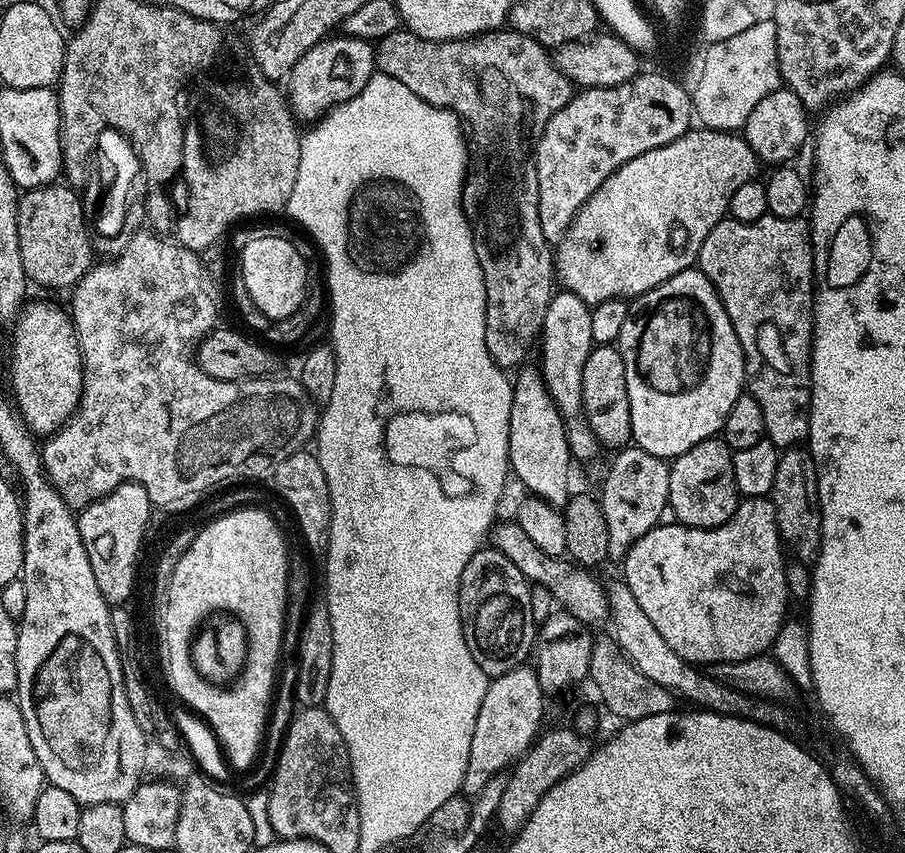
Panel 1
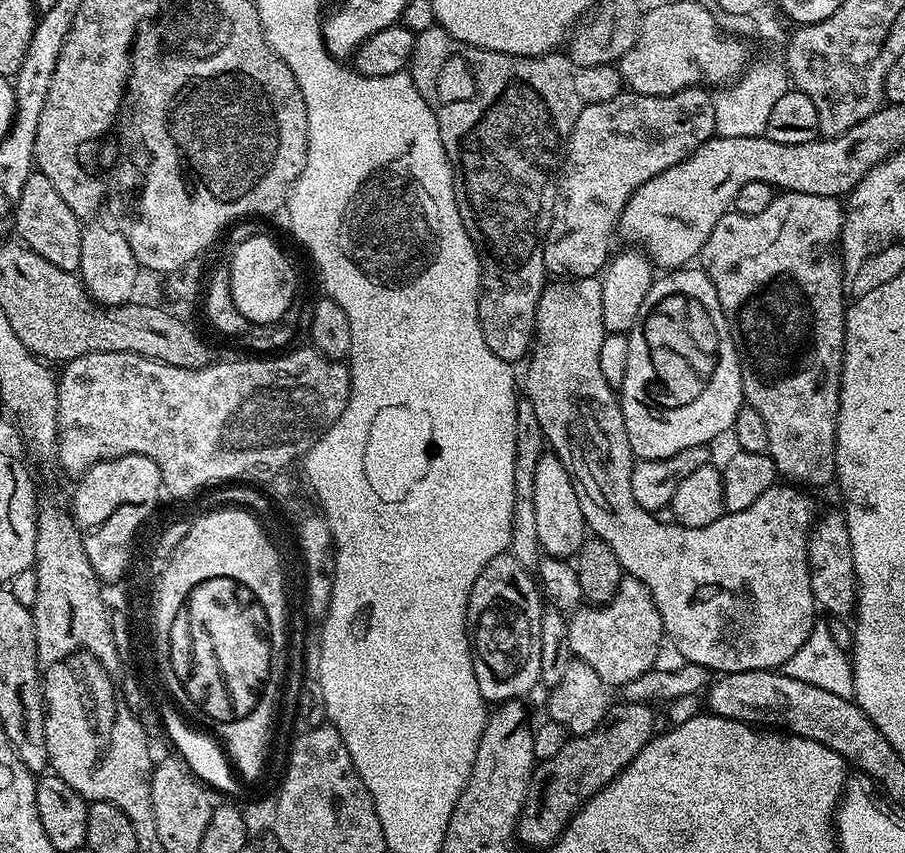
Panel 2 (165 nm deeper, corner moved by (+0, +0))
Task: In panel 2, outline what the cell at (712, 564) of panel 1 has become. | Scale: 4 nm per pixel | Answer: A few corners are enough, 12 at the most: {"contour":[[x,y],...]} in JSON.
{"contour":[[596,276],[545,283],[522,392],[587,531],[716,674],[810,637],[818,512],[663,524],[602,375]]}

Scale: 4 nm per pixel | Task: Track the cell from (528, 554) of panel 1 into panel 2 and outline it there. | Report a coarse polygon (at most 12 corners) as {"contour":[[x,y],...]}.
{"contour":[[630,575],[567,617],[569,653],[605,686],[652,671],[666,640]]}

